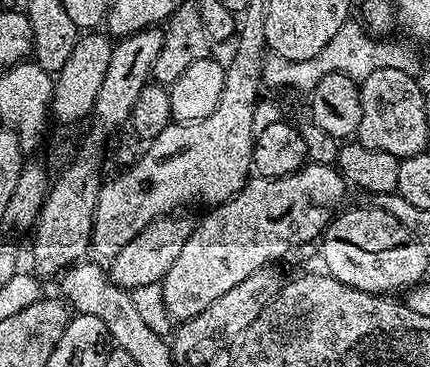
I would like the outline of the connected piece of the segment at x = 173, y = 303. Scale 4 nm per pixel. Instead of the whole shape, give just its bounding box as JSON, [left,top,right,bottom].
[160,162,347,323]

